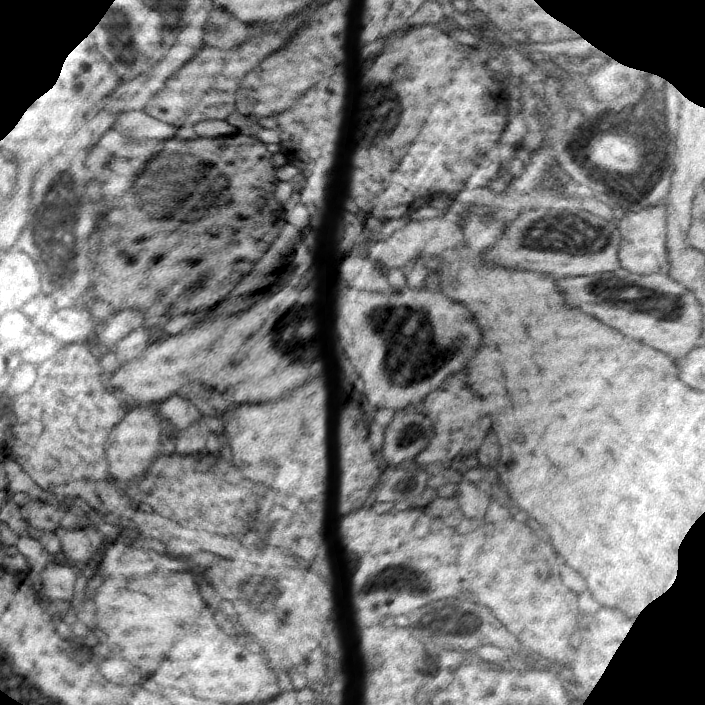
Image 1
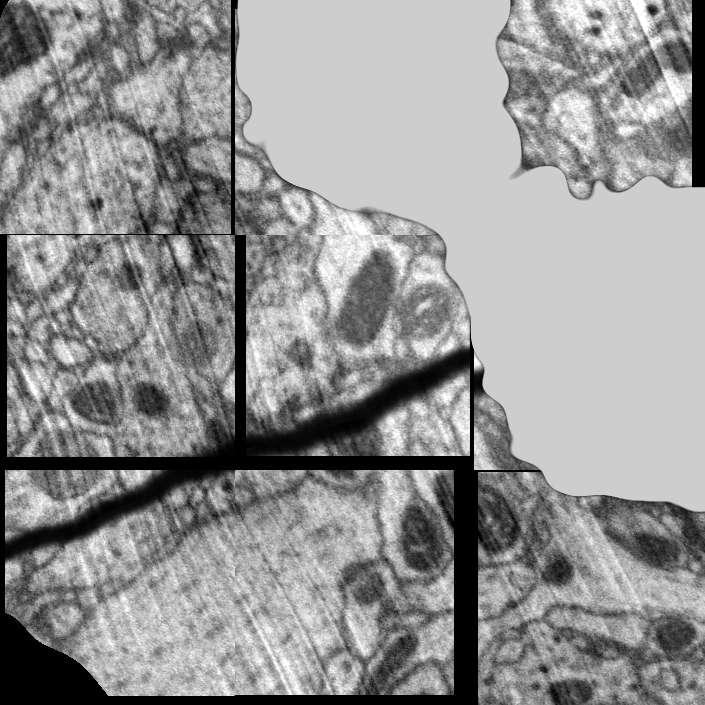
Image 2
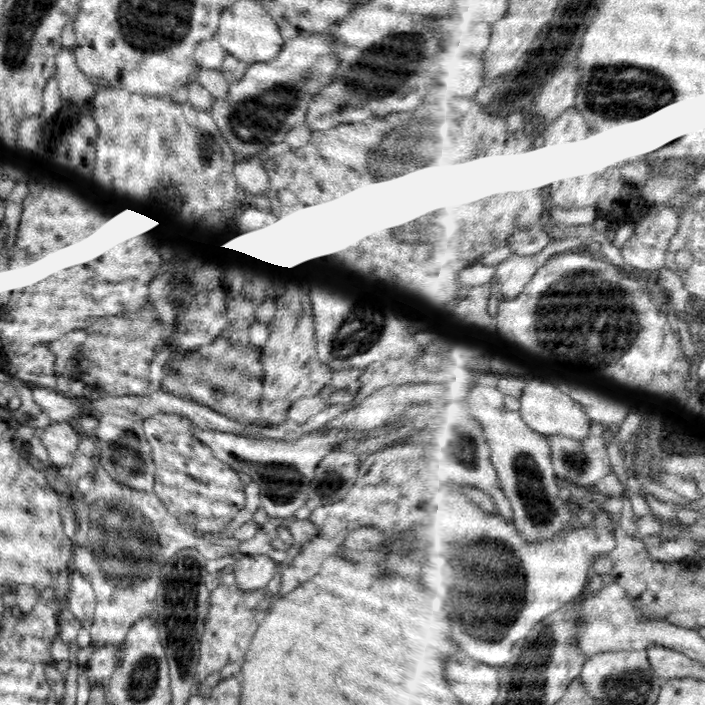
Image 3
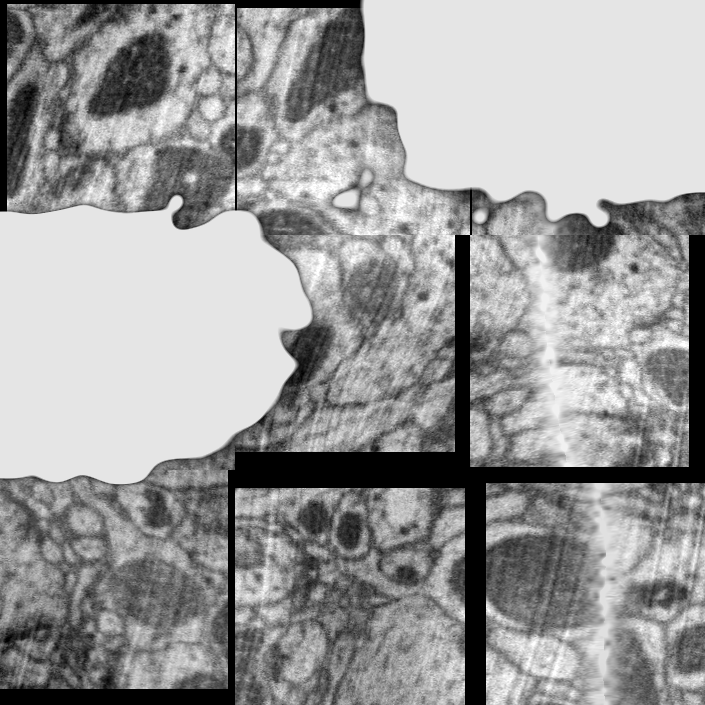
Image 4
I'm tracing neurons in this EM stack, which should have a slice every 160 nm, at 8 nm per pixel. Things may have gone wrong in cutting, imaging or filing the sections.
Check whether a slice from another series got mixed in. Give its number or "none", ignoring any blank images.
none

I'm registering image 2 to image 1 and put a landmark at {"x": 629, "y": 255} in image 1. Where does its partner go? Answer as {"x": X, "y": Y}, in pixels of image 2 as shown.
{"x": 487, "y": 581}

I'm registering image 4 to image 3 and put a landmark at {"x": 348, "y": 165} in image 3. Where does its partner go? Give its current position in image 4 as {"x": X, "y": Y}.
{"x": 329, "y": 148}

